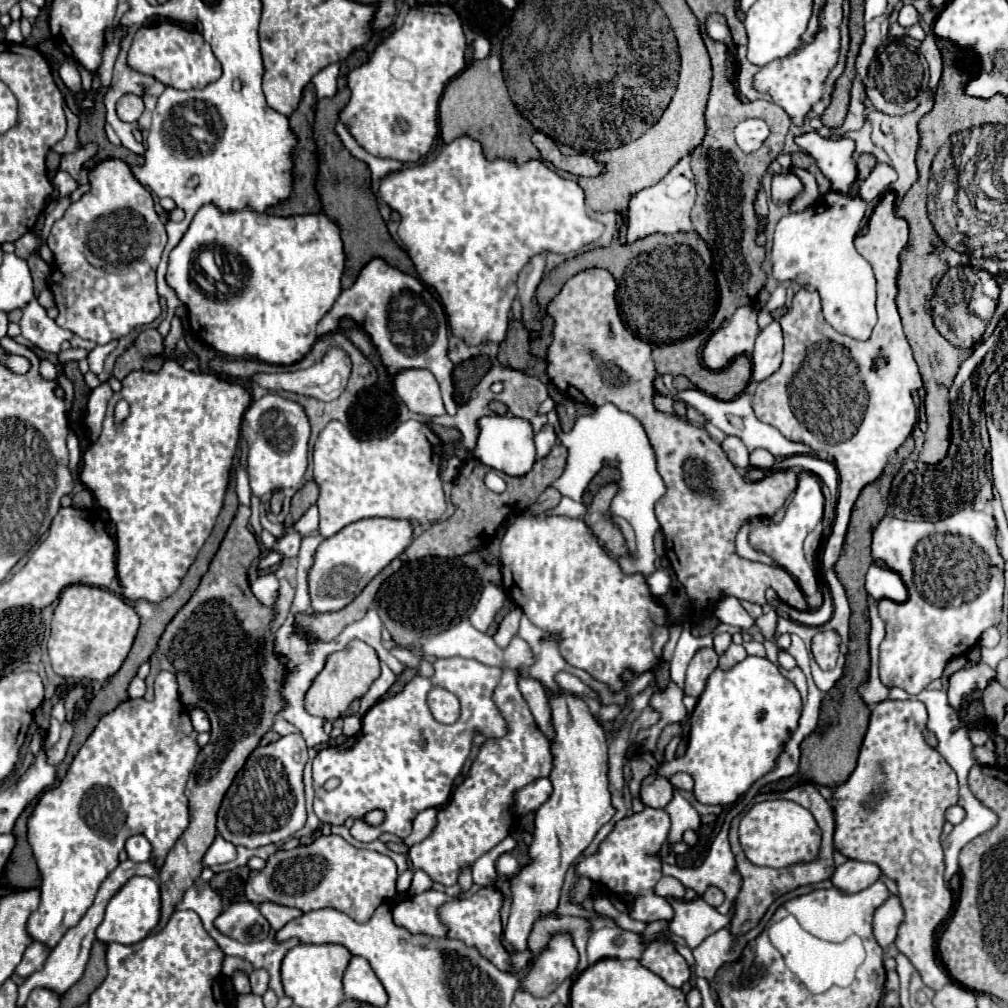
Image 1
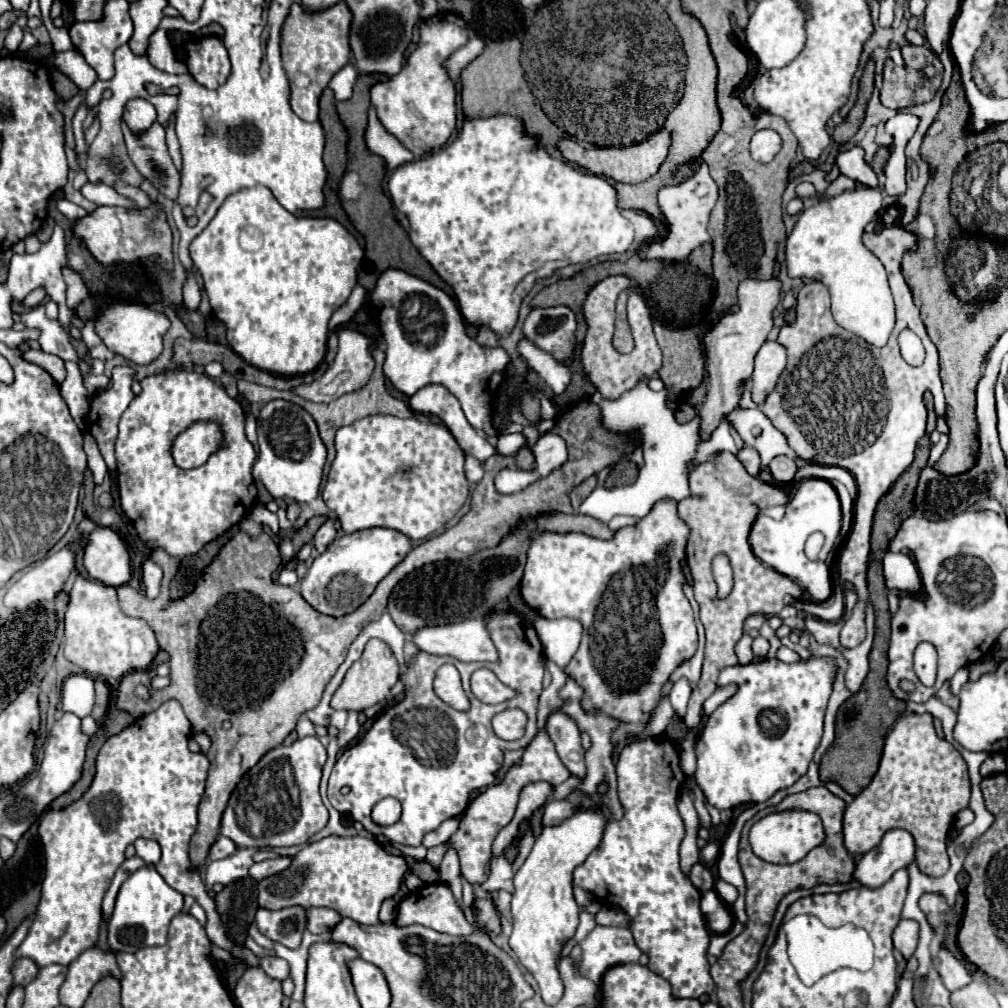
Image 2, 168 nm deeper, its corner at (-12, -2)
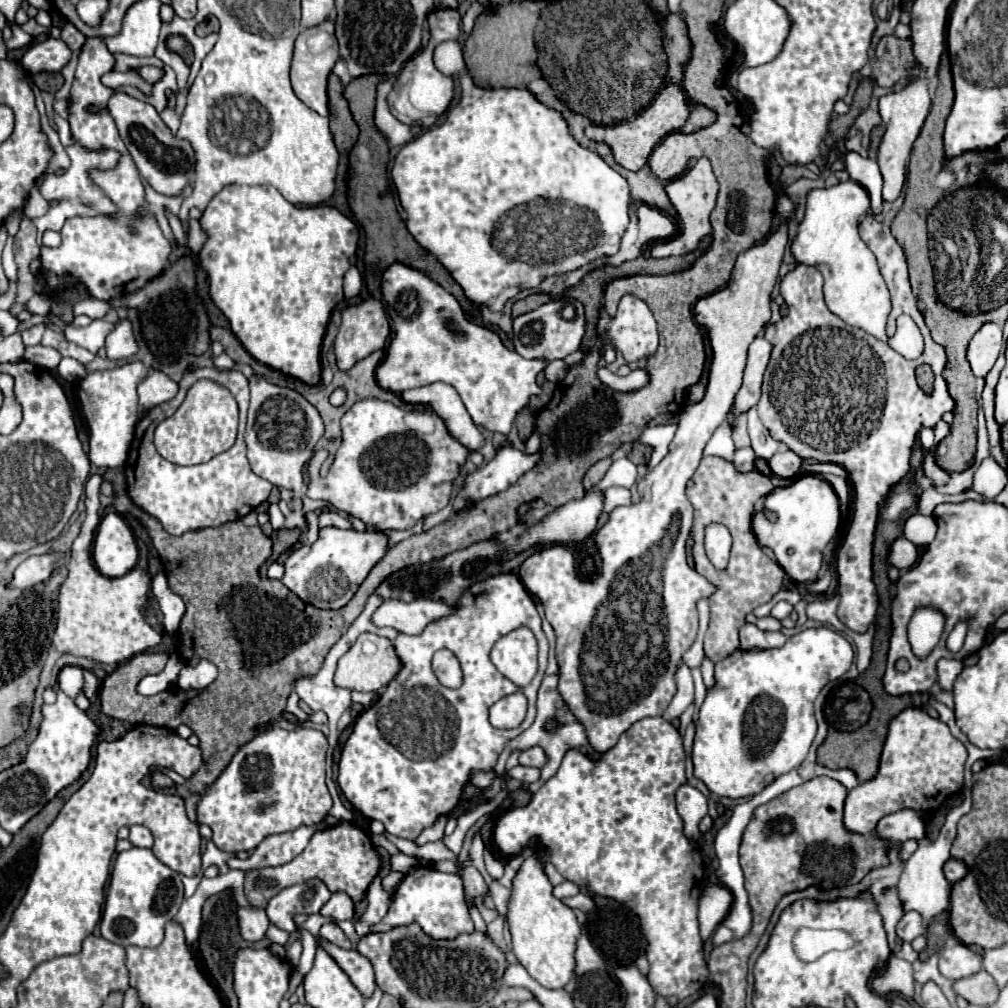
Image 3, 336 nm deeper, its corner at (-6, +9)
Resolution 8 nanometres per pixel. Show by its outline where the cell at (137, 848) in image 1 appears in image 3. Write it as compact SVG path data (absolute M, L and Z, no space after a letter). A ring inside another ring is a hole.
M132 826L128 840L132 842L132 846L138 846L138 848L152 848L154 844L152 832L146 826Z

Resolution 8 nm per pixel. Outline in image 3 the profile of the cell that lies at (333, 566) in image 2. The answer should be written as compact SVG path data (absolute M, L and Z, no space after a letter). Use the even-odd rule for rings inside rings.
M322 528L314 544L294 550L284 562L286 572L282 584L290 588L298 598L316 608L342 608L356 594L368 572L382 560L388 550L388 536L382 530L340 530Z

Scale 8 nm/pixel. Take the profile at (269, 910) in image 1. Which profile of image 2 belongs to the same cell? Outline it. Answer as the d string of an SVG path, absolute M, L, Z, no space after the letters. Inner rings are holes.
M326 907L308 909L308 931L310 933L326 933L334 929L340 921L342 921L342 915L334 909L326 909Z

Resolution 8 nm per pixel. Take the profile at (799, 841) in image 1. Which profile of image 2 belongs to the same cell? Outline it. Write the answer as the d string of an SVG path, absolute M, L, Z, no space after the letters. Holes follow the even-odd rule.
M782 811L782 813L770 813L762 817L754 827L750 829L750 845L752 851L770 863L796 863L802 857L806 857L808 851L812 851L816 845L824 841L824 829L820 817L814 813L804 811Z

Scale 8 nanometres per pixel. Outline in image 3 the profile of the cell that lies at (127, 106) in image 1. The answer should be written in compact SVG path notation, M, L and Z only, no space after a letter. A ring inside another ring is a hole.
M116 92L108 100L108 110L120 130L120 138L124 140L132 160L136 162L136 168L140 176L160 194L164 196L176 196L182 192L182 188L194 180L194 152L186 140L174 140L170 130L160 120L158 112L152 104L142 102L126 92Z

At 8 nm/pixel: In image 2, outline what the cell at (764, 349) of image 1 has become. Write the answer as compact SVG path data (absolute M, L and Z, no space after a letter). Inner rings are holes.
M766 341L756 355L752 373L752 401L756 405L764 405L784 365L786 365L786 349L778 341Z

